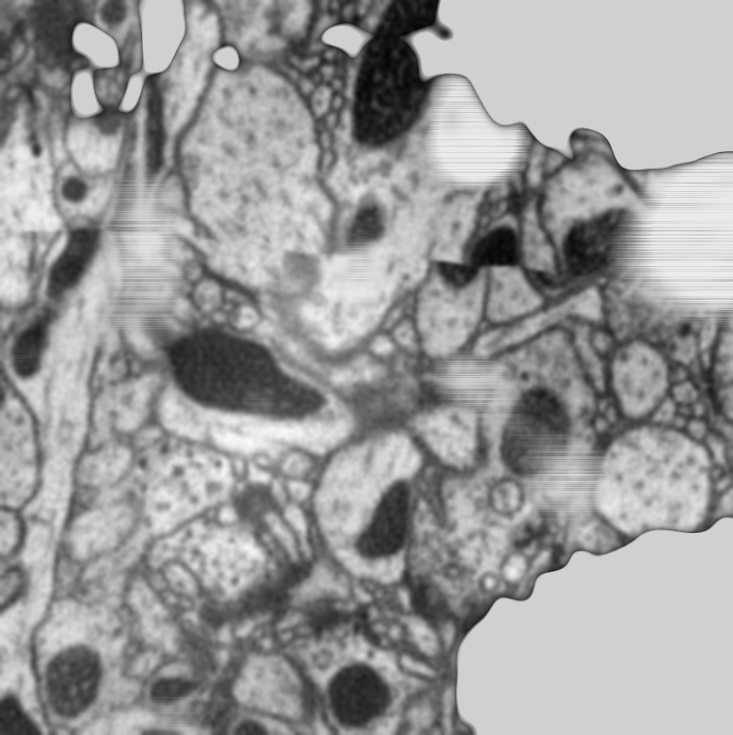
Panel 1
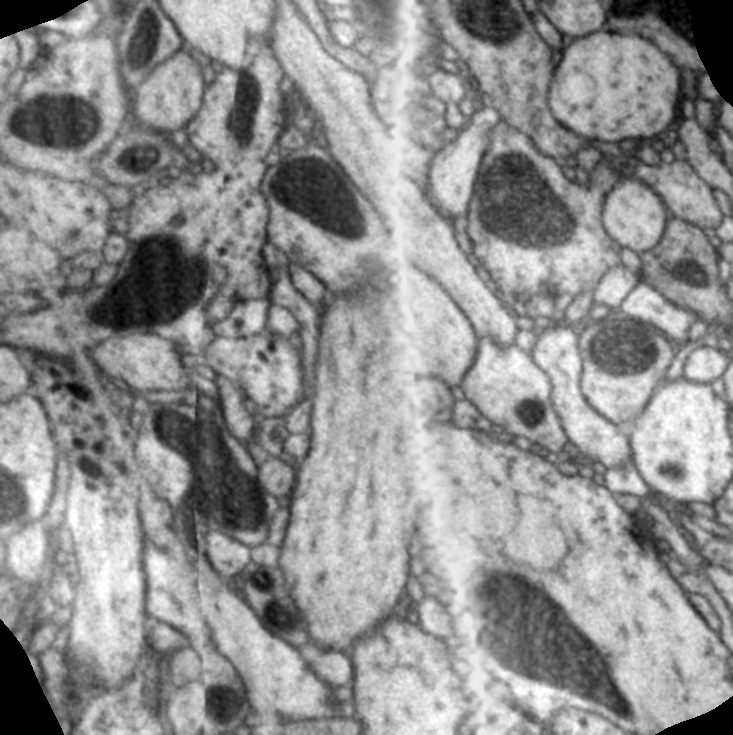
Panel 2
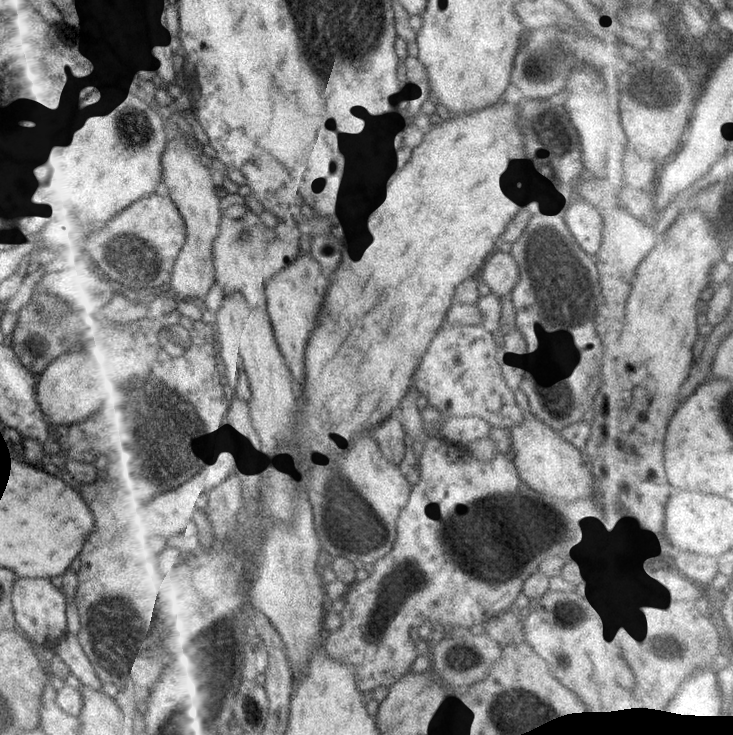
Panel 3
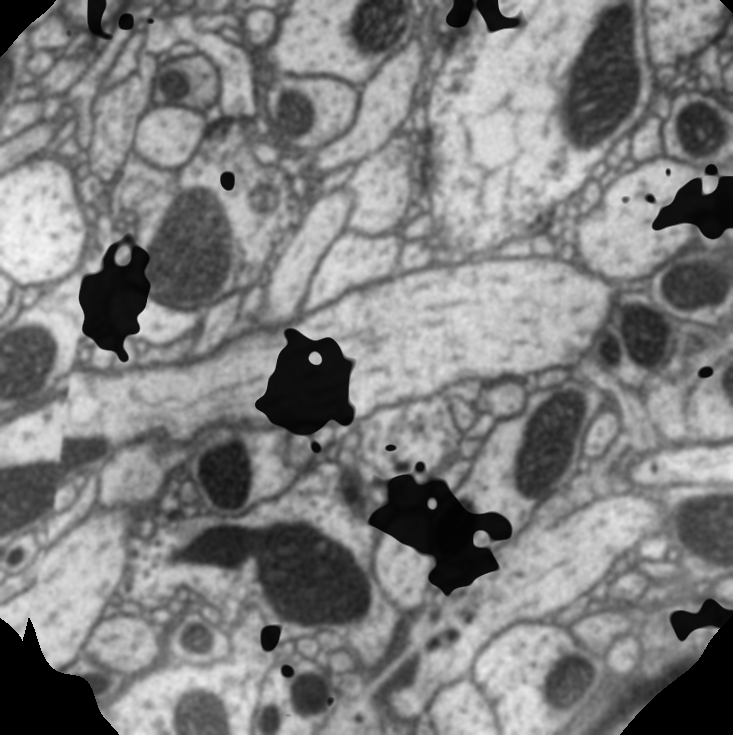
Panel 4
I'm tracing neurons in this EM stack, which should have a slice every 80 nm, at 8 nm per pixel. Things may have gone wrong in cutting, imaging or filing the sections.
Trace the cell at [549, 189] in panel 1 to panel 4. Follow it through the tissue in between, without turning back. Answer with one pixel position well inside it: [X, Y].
[307, 113]

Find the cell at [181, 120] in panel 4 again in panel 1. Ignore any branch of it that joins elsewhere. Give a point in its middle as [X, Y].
[638, 377]

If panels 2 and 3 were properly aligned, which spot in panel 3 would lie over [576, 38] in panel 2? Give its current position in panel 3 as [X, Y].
[48, 579]

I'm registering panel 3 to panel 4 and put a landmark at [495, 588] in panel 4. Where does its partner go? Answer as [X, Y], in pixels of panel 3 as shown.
[624, 412]

